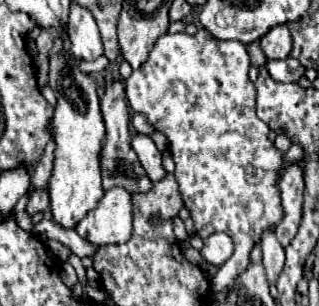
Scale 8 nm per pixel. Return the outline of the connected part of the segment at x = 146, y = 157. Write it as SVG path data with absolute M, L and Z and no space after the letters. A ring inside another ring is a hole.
M135 134L131 138L131 148L135 150L139 162L143 164L147 176L155 182L165 176L165 170L161 166L161 152L157 150L155 142L147 134Z

